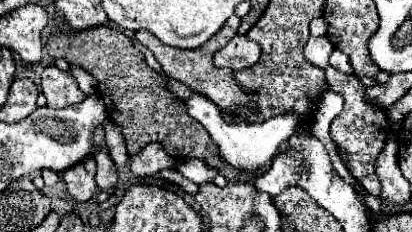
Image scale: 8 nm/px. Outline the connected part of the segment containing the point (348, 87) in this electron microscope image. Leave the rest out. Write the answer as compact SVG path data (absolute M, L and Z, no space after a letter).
M310 36L306 46L304 46L304 56L312 64L320 66L326 72L328 88L332 92L338 92L344 98L344 110L332 122L330 136L338 144L338 148L342 148L348 154L348 168L350 168L352 176L368 190L368 194L380 196L380 180L376 180L376 156L382 152L382 148L390 136L390 120L388 120L388 114L384 108L368 102L366 86L358 80L358 76L342 74L330 66L328 56L332 54L332 50L334 50L334 44L326 36L322 36L322 38Z

